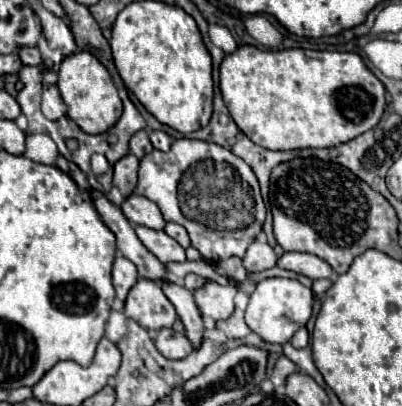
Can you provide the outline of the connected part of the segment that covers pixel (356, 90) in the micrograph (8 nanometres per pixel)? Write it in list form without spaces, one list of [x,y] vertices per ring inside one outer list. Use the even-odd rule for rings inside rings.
[[[241,45],[221,63],[221,93],[229,115],[237,127],[257,145],[271,151],[291,151],[309,147],[337,147],[361,133],[373,129],[385,113],[385,87],[367,69],[361,55],[339,51],[279,49],[261,51],[253,45]]]

